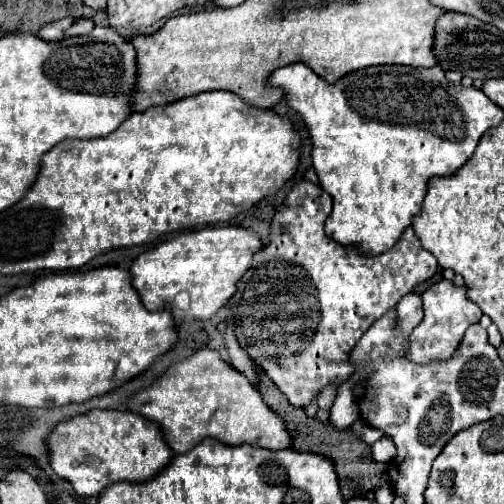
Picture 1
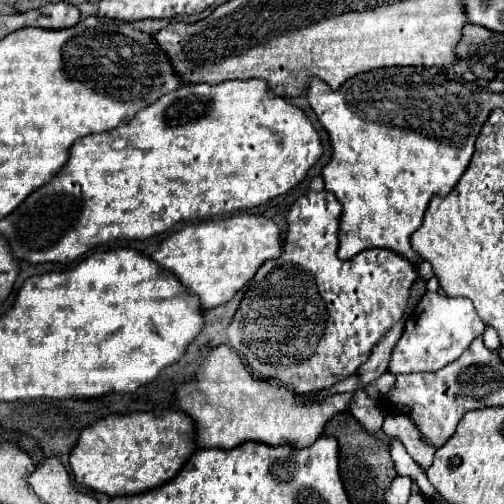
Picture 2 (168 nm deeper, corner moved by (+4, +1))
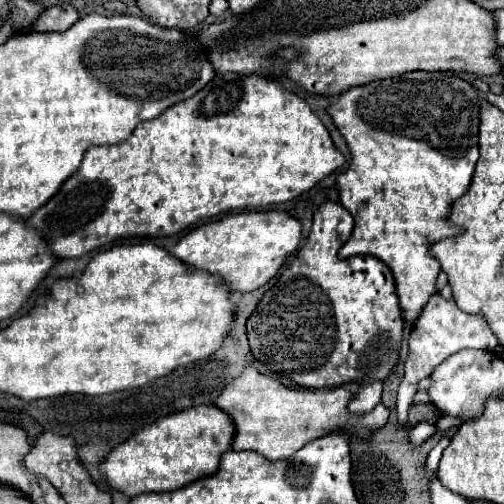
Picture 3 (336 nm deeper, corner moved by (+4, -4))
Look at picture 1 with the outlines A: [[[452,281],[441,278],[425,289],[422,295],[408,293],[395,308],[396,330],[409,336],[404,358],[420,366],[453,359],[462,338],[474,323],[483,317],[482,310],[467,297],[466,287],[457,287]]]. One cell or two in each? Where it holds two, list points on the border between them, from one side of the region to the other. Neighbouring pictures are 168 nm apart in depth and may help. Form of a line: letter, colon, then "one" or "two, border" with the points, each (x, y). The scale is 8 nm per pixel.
A: two, border (421, 295), (422, 317), (409, 335)

